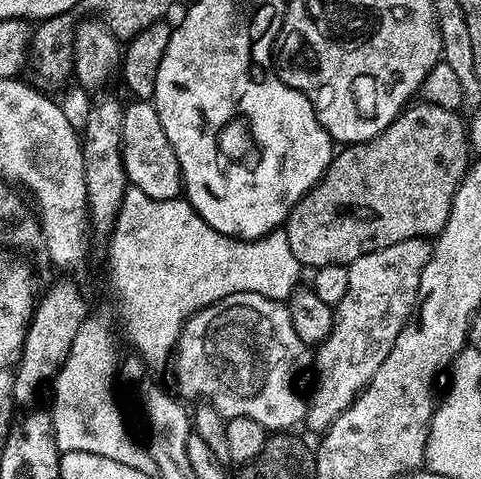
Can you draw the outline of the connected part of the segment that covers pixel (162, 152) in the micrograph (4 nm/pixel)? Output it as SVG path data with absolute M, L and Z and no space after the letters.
M148 101L133 102L133 107L123 110L124 165L127 167L128 182L135 190L155 199L179 199L184 190L184 177L180 172L178 157L155 106Z

